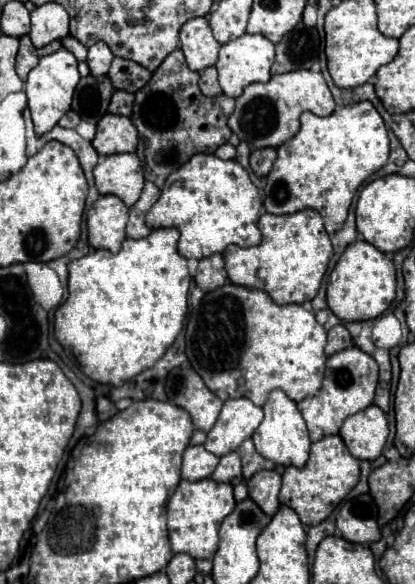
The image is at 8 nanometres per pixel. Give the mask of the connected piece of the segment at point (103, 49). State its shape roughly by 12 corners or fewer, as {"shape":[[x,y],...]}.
{"shape":[[106,43],[88,49],[90,73],[108,73],[114,55]]}

